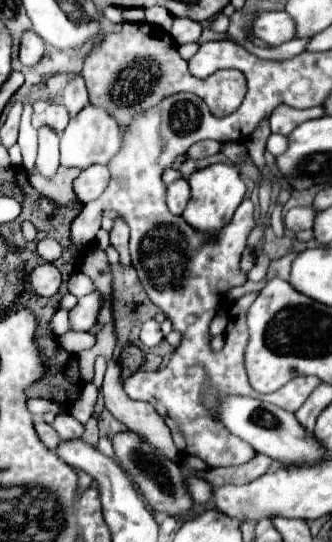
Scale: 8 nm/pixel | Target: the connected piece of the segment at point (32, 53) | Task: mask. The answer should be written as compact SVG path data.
M25 31L19 45L19 61L23 65L37 65L43 57L43 49L45 43L41 41L41 37L37 37L37 33L33 31Z

